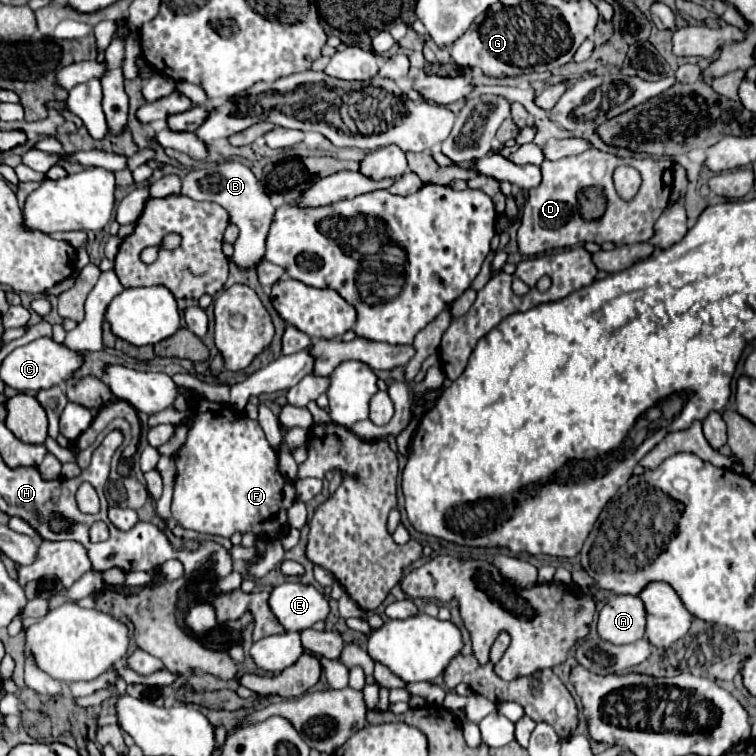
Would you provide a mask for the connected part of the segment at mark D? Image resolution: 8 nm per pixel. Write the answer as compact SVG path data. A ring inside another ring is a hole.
M588 149L574 157L562 157L558 161L544 161L542 183L528 191L528 199L522 207L522 219L518 229L518 247L522 255L538 255L550 249L564 249L582 243L640 243L650 241L654 237L654 221L660 217L664 207L672 195L672 159L654 159L654 157L628 157L620 159L612 153L604 153L598 149ZM618 165L632 165L642 175L642 187L632 201L622 201L612 183L612 173ZM582 187L602 187L606 191L606 199L610 199L610 207L606 207L606 215L602 219L594 219L594 223L586 223L574 207L578 207L578 191Z

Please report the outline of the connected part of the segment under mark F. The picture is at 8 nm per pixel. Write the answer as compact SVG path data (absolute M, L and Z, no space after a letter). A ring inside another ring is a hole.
M198 397L194 401L192 421L194 425L190 427L188 439L178 449L174 459L178 473L172 499L172 517L178 521L178 525L208 535L232 537L236 531L252 531L256 535L276 539L278 531L284 531L288 527L286 511L294 503L296 491L294 485L280 475L278 453L268 445L258 421L240 415L228 403L212 403L204 397Z

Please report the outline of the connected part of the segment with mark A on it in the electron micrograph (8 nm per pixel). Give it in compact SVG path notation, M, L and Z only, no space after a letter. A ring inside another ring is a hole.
M614 595L598 615L598 635L614 645L634 643L646 633L646 609L634 595Z

